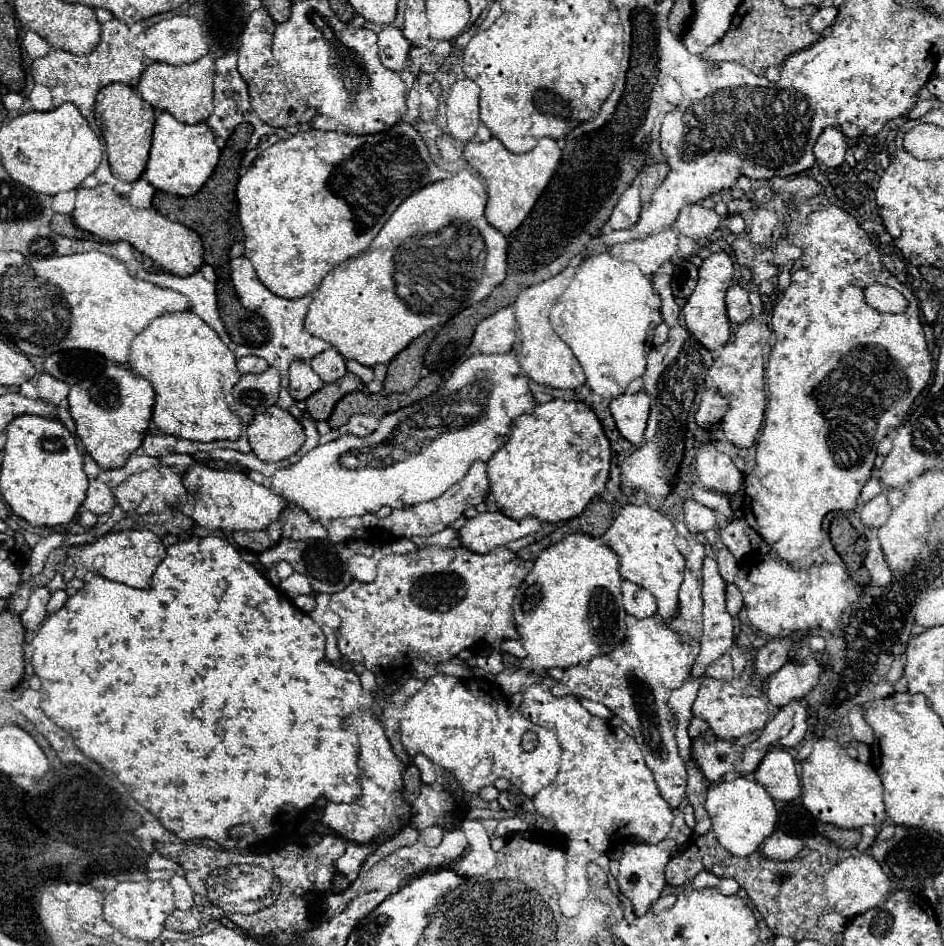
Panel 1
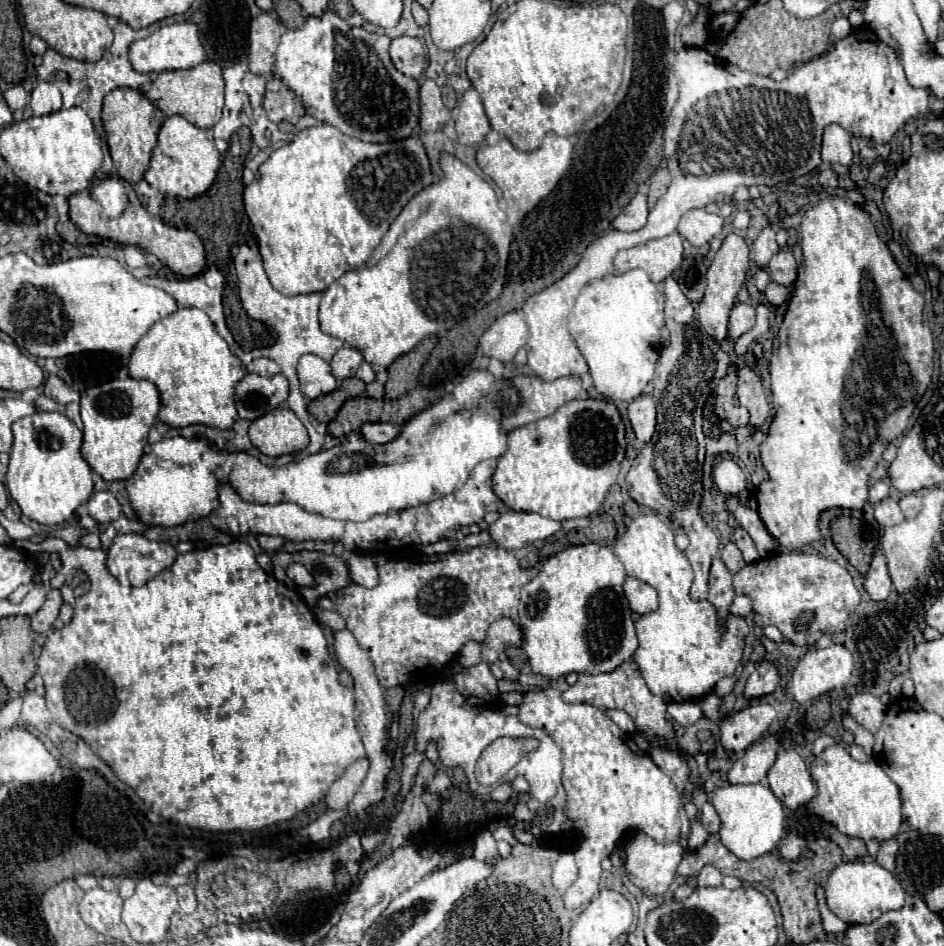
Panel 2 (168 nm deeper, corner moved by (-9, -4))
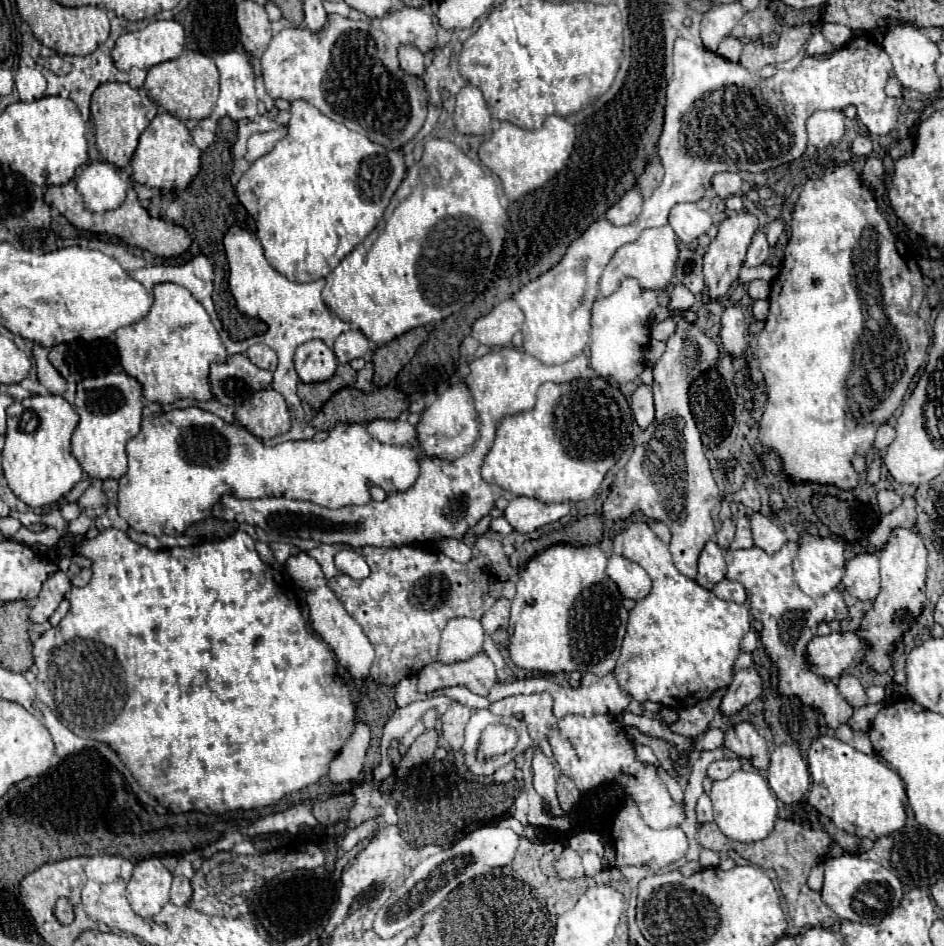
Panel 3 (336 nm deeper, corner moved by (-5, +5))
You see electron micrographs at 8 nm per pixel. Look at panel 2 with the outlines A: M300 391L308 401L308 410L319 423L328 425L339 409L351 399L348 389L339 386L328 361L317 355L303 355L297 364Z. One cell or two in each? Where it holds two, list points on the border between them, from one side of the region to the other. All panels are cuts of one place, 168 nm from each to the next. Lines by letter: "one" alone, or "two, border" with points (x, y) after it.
A: two, border (338, 385), (332, 391), (308, 402)

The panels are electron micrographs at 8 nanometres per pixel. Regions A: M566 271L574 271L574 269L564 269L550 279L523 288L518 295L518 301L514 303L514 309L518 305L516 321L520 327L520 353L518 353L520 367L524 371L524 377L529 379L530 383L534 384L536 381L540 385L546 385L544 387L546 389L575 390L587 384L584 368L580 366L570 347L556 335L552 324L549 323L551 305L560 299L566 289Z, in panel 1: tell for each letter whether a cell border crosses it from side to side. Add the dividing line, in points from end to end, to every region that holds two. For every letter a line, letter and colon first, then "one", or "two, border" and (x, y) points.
A: one

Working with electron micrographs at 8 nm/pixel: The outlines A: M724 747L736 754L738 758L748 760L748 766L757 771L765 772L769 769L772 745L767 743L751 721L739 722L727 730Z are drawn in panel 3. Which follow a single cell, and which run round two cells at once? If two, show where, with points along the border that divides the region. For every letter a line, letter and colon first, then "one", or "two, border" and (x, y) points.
A: one

